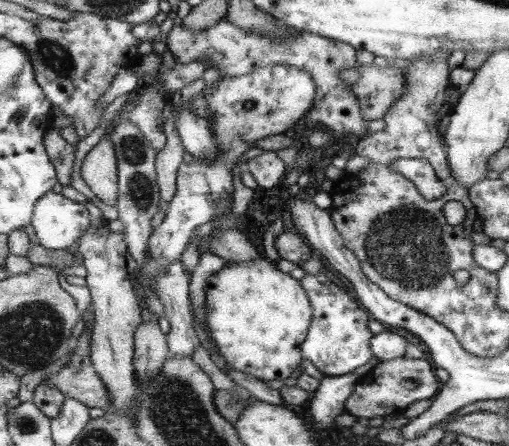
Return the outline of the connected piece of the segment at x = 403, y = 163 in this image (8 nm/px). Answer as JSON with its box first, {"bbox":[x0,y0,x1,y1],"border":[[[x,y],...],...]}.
{"bbox":[389,159,446,200],"border":[[[397,159],[389,167],[414,183],[427,200],[438,199],[446,193],[446,186],[437,178],[431,163],[425,159]]]}

